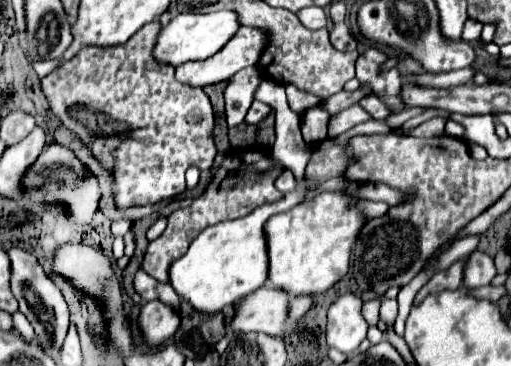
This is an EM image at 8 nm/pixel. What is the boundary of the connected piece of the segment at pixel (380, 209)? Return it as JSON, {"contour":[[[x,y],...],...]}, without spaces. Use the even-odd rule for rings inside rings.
{"contour":[[[359,199],[355,205],[360,211],[364,212],[367,216],[372,218],[384,216],[384,214],[386,214],[388,211],[388,205],[385,202]]]}

